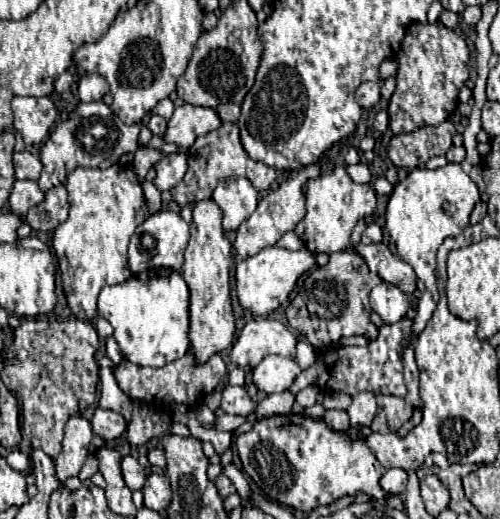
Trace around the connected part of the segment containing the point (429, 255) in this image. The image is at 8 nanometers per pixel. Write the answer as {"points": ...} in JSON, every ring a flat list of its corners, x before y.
{"points":[[447,164,437,170,427,168,415,168,409,172,399,184,395,184,395,190,387,204,387,230,391,234,391,240,397,246,397,254,409,262,417,274,419,280,425,282,427,292,423,292,417,305,417,316,413,318,413,338,409,338,409,346,405,346,403,352,403,366,405,366,405,384,407,384,407,396,405,400,411,406,421,406,419,398,419,370,413,358,413,346,415,338,423,332,429,318,433,316,439,292,435,286,435,256,437,248,443,244,447,236,457,236,463,232,463,228,469,226,469,214,473,206,479,202,479,190,477,184,461,170,459,164]]}

